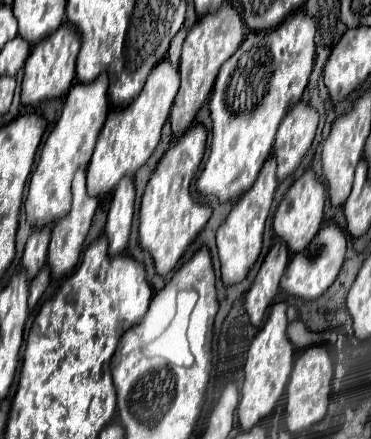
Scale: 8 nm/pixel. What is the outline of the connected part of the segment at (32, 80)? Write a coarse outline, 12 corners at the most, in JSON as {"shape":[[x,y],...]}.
{"shape":[[68,22],[24,64],[22,104],[60,98],[74,80],[80,34]]}

